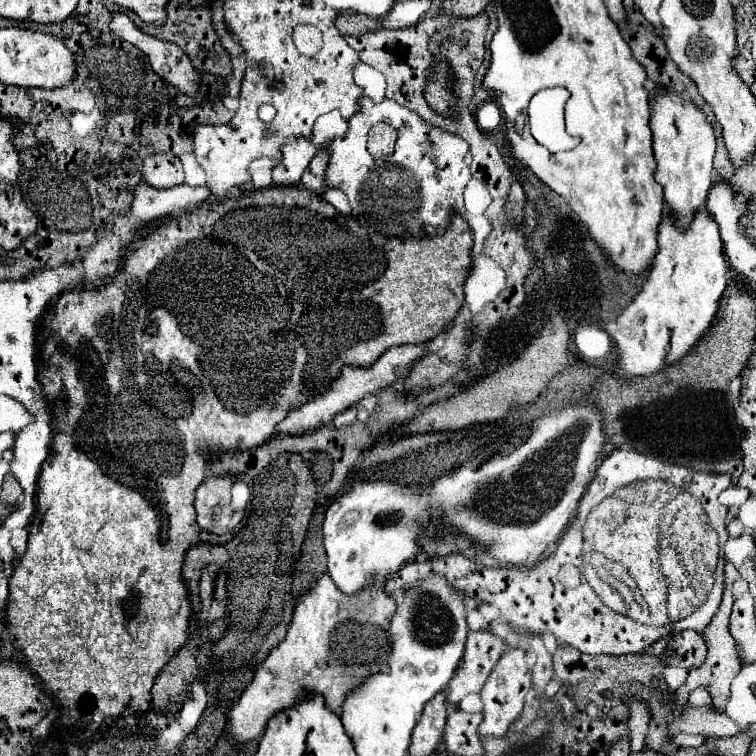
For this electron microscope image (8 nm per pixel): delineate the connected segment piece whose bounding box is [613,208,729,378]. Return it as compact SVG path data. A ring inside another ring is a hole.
M665 208L657 244L659 250L651 274L635 300L617 318L619 330L613 338L619 348L619 376L625 378L651 376L683 358L711 326L719 308L719 298L727 286L729 270L723 258L723 242L717 222L707 210L697 210L689 228L679 230L673 214Z

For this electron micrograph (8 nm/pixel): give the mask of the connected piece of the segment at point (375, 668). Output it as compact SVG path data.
M323 574L317 584L299 598L285 640L257 666L251 684L229 710L225 738L231 740L231 744L259 738L273 714L293 708L307 696L321 694L325 706L341 714L341 704L349 692L359 688L367 676L385 672L391 652L387 626L393 614L395 600L383 592L383 582L373 582L371 588L355 596L345 596L333 580Z

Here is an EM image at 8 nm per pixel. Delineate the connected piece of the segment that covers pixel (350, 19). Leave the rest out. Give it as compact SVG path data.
M353 12L339 14L335 18L335 26L343 36L361 36L365 32L371 32L373 28L383 28L377 18L363 16L363 14L353 14Z

